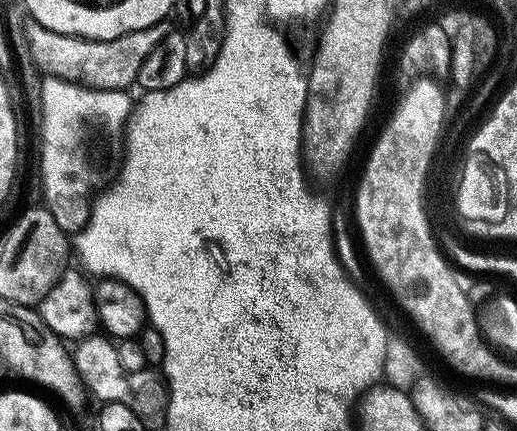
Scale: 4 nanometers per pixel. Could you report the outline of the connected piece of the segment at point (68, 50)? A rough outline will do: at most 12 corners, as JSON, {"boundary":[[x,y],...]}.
{"boundary":[[32,21],[42,76],[100,91],[132,88],[153,29],[78,39]]}

